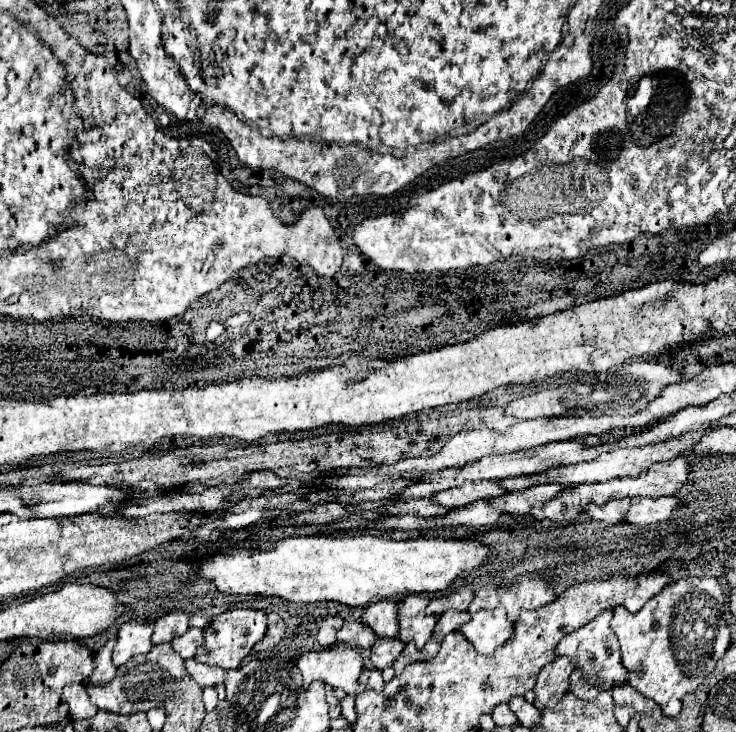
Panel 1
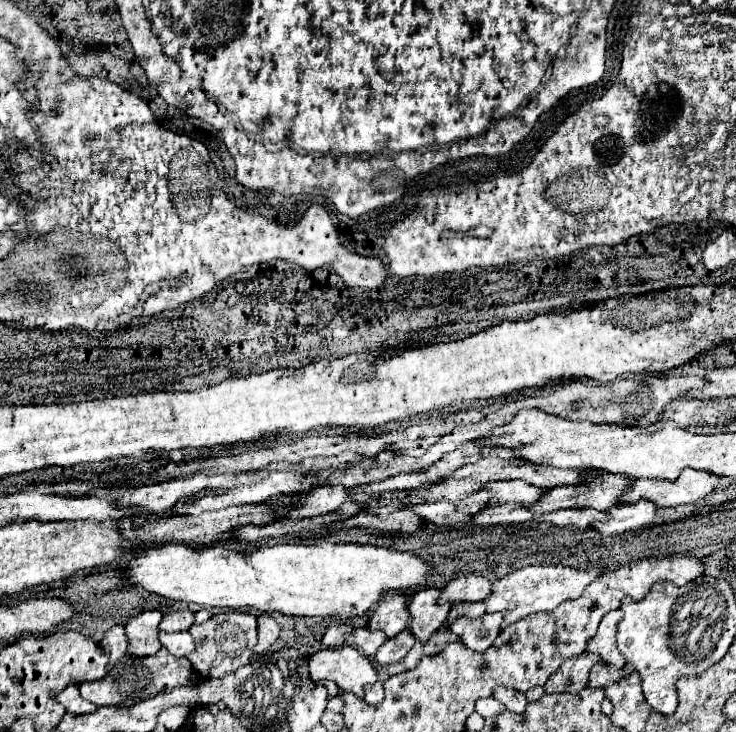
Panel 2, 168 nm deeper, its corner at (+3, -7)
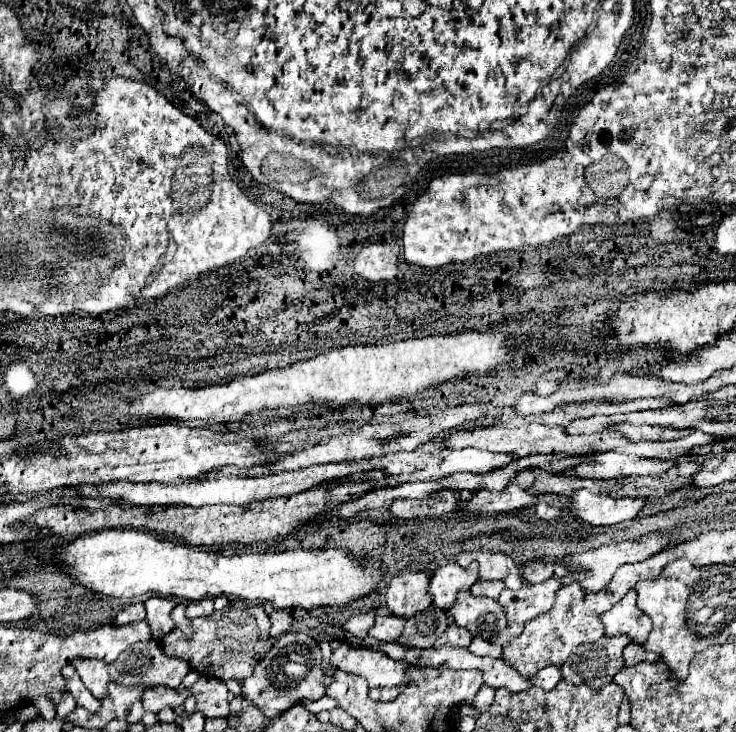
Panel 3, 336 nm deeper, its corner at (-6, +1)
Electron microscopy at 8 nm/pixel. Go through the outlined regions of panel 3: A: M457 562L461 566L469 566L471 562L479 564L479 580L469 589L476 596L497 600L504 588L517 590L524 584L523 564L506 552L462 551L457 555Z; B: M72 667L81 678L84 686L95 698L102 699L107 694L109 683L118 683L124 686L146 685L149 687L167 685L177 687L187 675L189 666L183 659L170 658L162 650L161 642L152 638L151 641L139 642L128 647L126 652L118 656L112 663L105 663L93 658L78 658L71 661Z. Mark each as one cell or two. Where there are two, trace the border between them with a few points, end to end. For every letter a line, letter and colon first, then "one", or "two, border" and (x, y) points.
A: two, border (479, 580), (488, 578), (500, 579), (505, 587)
B: one

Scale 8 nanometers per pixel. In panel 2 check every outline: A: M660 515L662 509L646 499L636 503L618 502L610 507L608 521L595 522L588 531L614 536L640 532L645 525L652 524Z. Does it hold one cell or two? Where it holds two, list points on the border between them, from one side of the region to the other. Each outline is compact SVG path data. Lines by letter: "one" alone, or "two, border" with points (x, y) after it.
A: one

